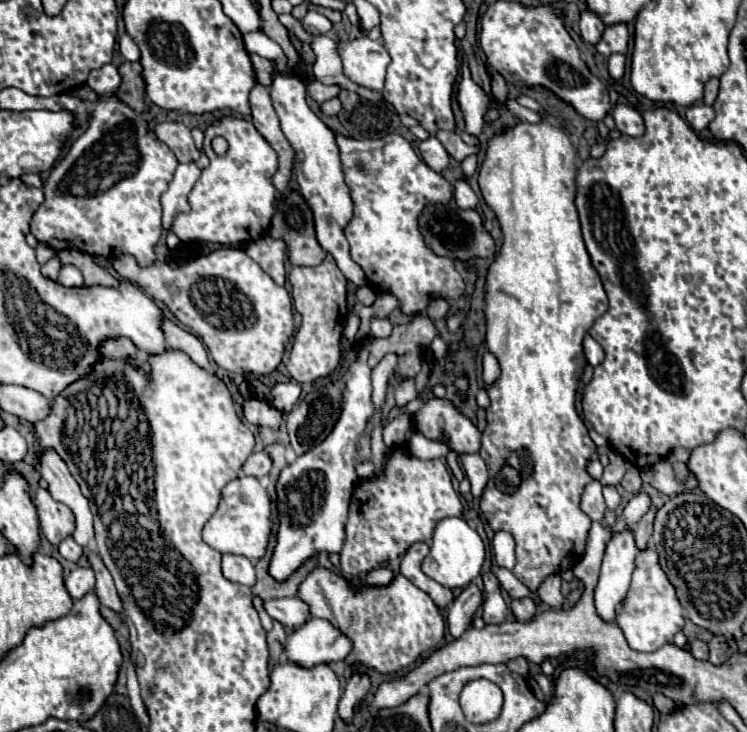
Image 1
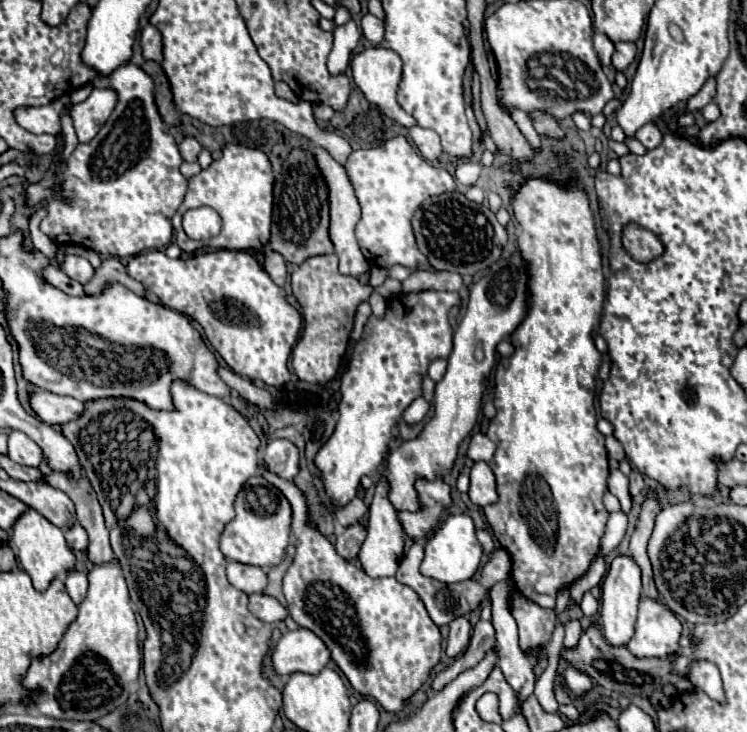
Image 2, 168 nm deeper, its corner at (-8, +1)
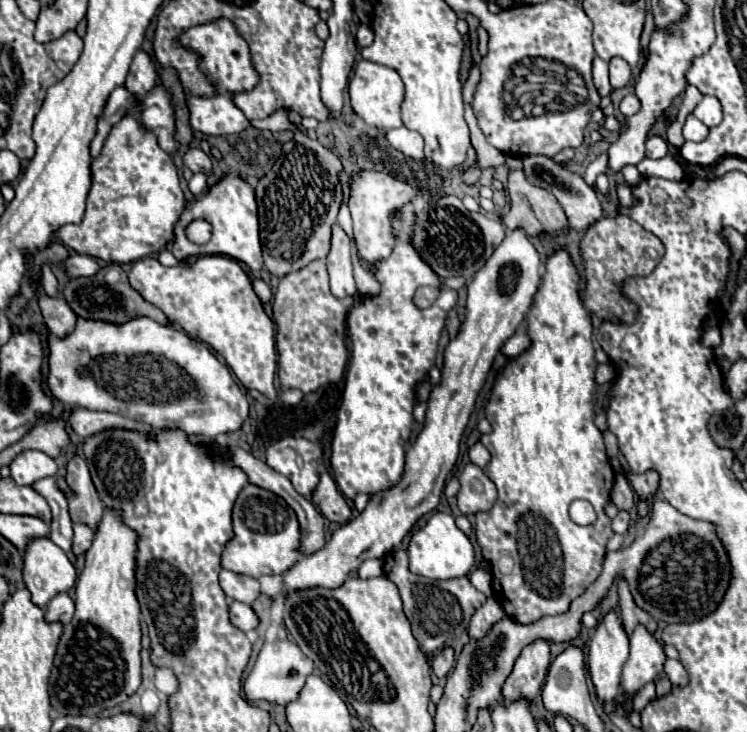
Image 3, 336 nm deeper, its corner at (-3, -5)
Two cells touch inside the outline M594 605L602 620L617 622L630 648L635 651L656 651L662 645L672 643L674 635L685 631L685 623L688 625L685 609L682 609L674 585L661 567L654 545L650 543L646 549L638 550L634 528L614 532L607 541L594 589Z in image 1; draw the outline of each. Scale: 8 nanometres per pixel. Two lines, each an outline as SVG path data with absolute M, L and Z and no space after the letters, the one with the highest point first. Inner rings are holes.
M634 528L614 532L607 541L594 589L594 605L602 620L615 621L616 608L627 596L631 584L637 553Z
M652 543L647 544L646 549L638 550L631 584L627 596L616 608L615 622L621 627L630 648L641 652L653 652L672 643L674 635L685 631L685 623L688 625L685 609L682 609L674 585L666 577Z

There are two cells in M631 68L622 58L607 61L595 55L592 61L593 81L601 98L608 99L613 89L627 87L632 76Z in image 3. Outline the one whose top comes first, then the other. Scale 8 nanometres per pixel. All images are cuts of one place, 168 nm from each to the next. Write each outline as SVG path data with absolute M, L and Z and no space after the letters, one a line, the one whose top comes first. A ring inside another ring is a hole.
M595 55L592 61L592 71L594 86L598 89L601 98L608 99L613 92L609 81L609 61Z
M615 57L609 60L609 81L612 89L627 87L632 76L631 68L622 58Z

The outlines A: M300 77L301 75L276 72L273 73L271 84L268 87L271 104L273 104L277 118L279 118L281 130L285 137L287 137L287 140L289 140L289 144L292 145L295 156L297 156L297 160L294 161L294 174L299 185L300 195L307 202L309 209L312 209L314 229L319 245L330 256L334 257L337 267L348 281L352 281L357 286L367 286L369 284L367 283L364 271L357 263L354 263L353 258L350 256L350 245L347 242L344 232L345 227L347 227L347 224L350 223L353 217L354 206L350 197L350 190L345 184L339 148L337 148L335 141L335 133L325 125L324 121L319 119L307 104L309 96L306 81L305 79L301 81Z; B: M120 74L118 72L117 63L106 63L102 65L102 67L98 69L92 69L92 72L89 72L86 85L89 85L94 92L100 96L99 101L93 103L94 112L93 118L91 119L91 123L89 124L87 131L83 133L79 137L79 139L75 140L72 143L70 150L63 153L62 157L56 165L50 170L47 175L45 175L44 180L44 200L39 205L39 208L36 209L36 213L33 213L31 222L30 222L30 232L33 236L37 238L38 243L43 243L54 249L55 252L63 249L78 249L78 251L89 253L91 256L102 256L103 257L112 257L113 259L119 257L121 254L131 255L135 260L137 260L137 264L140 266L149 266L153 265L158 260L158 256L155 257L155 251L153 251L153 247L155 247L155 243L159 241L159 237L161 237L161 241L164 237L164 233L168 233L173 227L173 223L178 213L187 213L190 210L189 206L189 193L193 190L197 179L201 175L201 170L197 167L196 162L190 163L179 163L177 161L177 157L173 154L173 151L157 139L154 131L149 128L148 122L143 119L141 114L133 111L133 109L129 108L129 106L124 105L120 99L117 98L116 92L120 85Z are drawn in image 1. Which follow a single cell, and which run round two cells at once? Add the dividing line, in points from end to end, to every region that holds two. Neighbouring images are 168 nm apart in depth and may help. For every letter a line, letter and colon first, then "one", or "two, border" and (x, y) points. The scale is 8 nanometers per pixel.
A: one
B: two, border (179, 163), (168, 186), (159, 197), (161, 226), (164, 232)

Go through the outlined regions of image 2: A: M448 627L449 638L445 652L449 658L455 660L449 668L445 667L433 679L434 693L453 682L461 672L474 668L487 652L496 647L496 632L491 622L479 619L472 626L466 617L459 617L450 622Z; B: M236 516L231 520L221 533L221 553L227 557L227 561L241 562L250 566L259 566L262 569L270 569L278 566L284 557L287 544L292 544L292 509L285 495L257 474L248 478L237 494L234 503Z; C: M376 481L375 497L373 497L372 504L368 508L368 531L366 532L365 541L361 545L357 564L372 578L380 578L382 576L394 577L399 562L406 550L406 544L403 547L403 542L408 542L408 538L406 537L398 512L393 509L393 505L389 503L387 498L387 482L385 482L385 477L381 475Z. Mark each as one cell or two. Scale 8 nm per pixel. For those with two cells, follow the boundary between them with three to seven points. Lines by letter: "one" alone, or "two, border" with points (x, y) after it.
A: two, border (472, 626), (467, 647), (455, 659)
B: one
C: one

